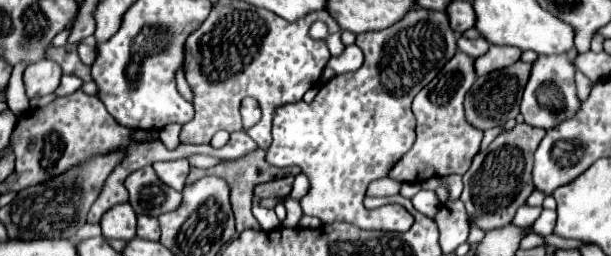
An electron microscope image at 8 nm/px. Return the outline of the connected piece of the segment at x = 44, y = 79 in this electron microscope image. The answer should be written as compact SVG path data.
M42 59L34 65L28 65L24 71L24 87L28 99L54 93L60 83L60 77L62 77L60 65L50 59Z

